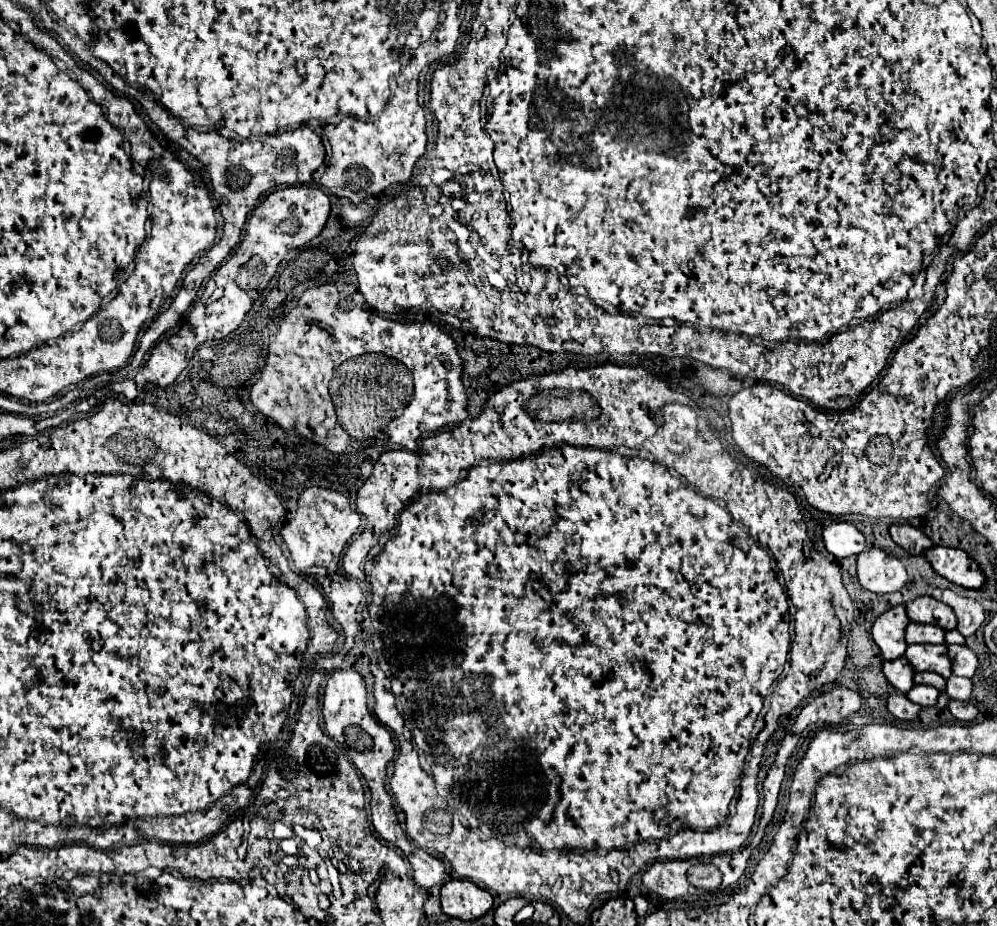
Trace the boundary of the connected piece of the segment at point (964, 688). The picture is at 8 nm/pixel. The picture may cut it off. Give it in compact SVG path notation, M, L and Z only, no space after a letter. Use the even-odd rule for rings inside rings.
M951 675L947 679L946 693L953 699L968 701L971 698L972 690L973 683L969 678Z

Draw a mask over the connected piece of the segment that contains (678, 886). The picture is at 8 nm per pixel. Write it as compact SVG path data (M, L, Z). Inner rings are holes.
M665 860L665 862L655 862L645 874L643 874L643 884L663 896L663 898L677 898L689 892L691 884L687 880L687 872L693 866L691 860Z

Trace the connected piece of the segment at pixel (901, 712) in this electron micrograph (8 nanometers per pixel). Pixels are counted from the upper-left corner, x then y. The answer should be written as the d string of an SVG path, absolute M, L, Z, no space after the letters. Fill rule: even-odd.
M891 694L887 698L887 710L899 718L899 720L915 720L921 712L921 706L919 704L913 704L911 700L907 700L905 694Z

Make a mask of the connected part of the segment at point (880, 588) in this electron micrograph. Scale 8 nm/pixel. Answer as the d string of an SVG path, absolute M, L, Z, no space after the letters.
M865 550L857 556L857 578L865 590L889 594L905 586L907 572L899 558L883 550Z

